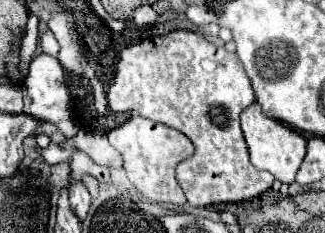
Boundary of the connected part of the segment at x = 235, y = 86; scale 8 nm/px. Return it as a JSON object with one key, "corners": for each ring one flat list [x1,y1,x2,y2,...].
{"corners":[[172,31,162,37,146,39,138,45,130,45,120,53,116,63,116,77,108,89,108,105,112,111,136,111,138,115,164,123,184,133,196,147,190,161,184,161,176,169,178,183,192,207,208,207,214,203,236,203,258,197,272,187,274,177,266,171,256,169,248,159,248,147,240,131,240,113,256,103,254,89,240,59,228,53,224,47,208,43,200,33]]}

